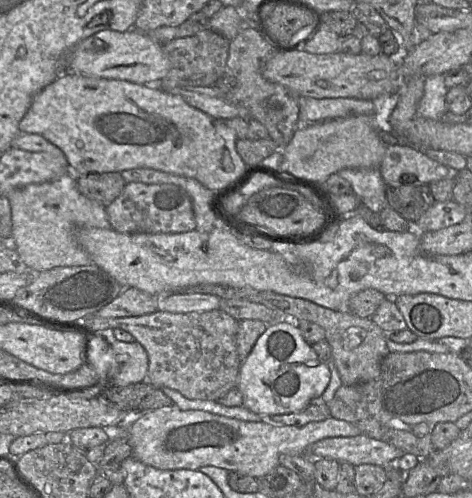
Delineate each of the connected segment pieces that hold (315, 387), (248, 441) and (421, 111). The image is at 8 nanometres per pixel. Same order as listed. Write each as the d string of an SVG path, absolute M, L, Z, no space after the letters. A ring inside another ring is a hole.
M294 321L280 322L277 324L268 324L265 332L257 339L251 352L246 359L242 362L240 372L238 375L237 388L241 392L243 397L243 407L247 408L253 413L259 415L277 415L277 414L289 414L299 413L312 403L314 399L318 399L326 390L330 382L330 372L326 363L322 362L313 347L304 339L301 330Z
M175 405L133 416L126 428L132 456L148 466L193 471L214 466L256 479L275 469L283 456L302 456L310 445L322 439L361 434L355 425L333 417L297 427L242 421L200 410L182 411Z
M445 75L427 77L425 91L417 109L417 116L432 120L443 120L447 111L447 86Z

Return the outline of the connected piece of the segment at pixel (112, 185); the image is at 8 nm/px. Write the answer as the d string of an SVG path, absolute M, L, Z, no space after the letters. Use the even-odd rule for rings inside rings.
M120 172L89 173L76 179L81 194L105 207L121 194L126 184Z

